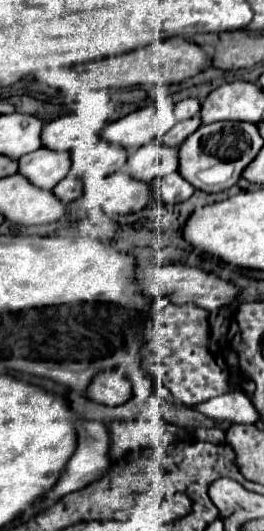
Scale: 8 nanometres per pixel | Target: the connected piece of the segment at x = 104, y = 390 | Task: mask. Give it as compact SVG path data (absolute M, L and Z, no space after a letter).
M121 368L102 372L98 378L94 378L90 382L90 386L84 392L86 400L92 400L92 402L104 404L104 406L124 404L131 396L131 383Z

